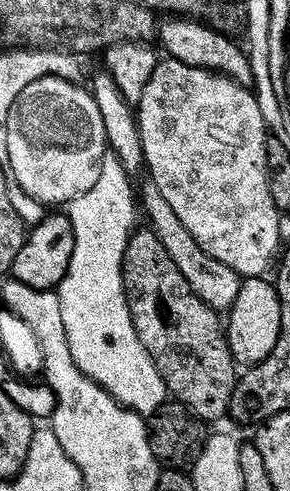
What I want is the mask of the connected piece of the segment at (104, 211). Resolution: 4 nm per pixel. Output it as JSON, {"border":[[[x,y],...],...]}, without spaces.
{"border":[[[108,151],[105,152],[104,158],[100,161],[100,174],[98,175],[98,179],[92,181],[90,191],[82,191],[82,195],[78,195],[73,201],[67,202],[66,212],[70,223],[74,227],[74,255],[70,255],[70,263],[66,267],[66,275],[60,281],[58,292],[60,294],[60,314],[62,315],[62,323],[64,324],[64,334],[68,340],[70,355],[77,367],[92,381],[103,385],[117,401],[127,405],[128,408],[133,409],[136,413],[151,415],[166,400],[166,390],[164,381],[160,377],[160,372],[154,367],[150,355],[144,350],[142,343],[138,339],[138,335],[134,331],[134,323],[130,319],[130,311],[128,310],[126,295],[124,294],[124,272],[122,271],[122,259],[126,251],[126,243],[128,242],[128,236],[132,234],[134,228],[132,220],[135,219],[136,213],[138,217],[138,199],[134,194],[134,189],[132,193],[132,181],[133,178],[122,167],[122,163],[117,159],[116,154]]]}

